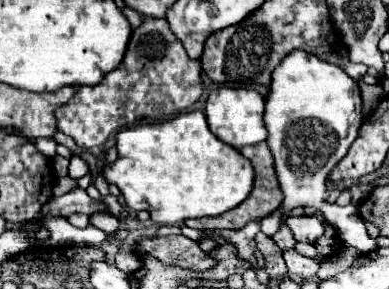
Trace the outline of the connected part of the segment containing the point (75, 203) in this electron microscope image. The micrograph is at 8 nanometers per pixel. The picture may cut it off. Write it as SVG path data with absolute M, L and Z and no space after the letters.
M76 187L60 197L52 197L50 201L46 201L46 205L42 207L42 213L52 213L52 215L62 215L68 217L70 213L86 213L92 215L94 211L108 211L106 205L102 201L94 201L92 197L88 197L88 193L82 187Z

